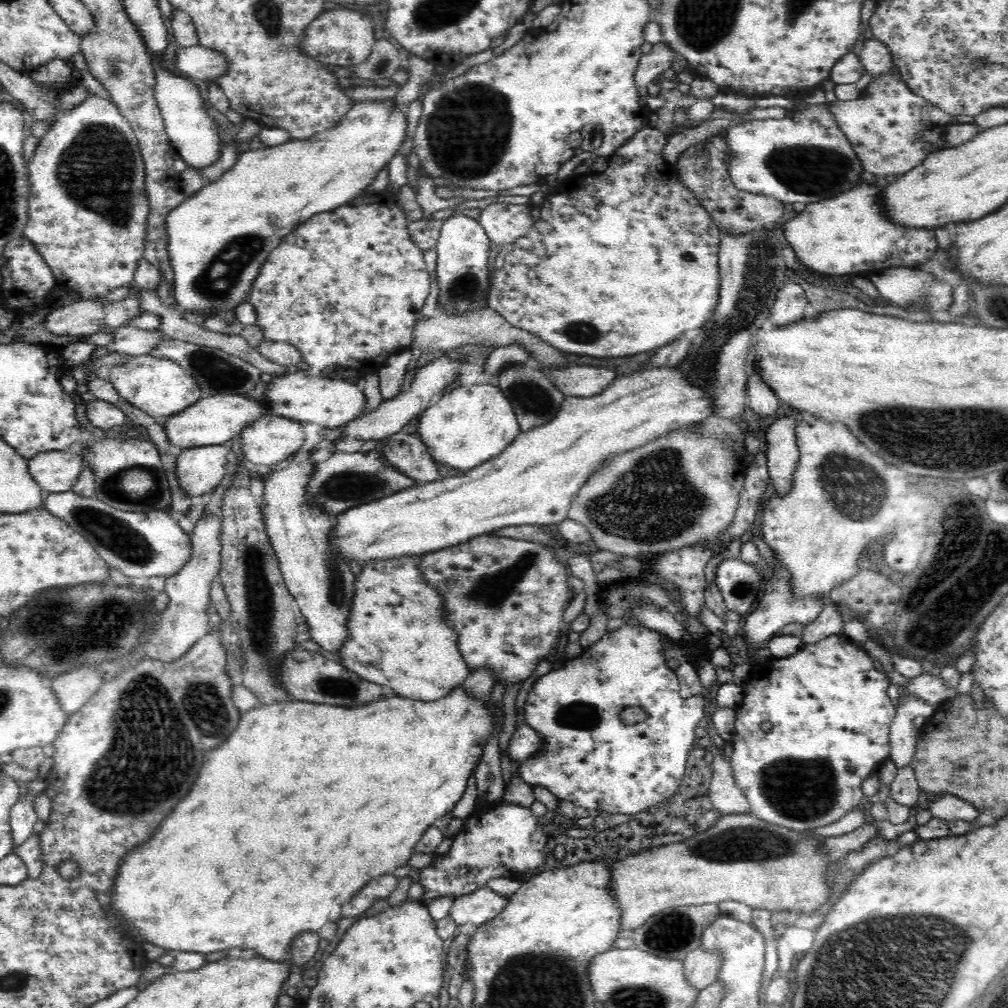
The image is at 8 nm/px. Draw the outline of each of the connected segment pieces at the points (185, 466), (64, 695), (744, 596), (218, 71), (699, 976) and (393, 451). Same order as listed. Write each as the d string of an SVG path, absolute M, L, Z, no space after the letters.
M227 444L178 451L176 474L188 497L197 501L220 484L227 473L228 454L230 454L230 448Z
M81 667L70 674L58 676L51 680L51 689L55 692L56 701L66 715L79 712L90 697L105 682L105 676L94 667Z
M738 557L723 560L717 566L714 581L727 610L739 615L750 612L750 608L760 599L764 585L764 578L754 565Z
M200 45L178 49L174 58L174 66L184 76L200 80L215 79L224 75L228 70L226 56L217 50Z
M701 947L689 952L683 960L686 980L696 989L702 990L716 981L721 965L717 952L708 952Z
M402 430L386 439L381 456L406 476L420 483L431 483L442 478L445 471L434 462L427 450L428 447L417 435Z

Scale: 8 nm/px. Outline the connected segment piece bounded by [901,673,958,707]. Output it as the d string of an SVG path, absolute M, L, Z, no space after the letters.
M926 673L909 679L908 684L901 687L901 691L922 698L926 703L936 707L958 694L956 688L948 688L937 673Z

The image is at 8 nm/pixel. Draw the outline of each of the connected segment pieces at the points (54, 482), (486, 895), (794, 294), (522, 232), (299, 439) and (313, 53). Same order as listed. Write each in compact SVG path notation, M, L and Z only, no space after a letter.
M42 451L28 459L28 471L46 493L63 493L74 488L84 460L65 451Z
M487 886L474 892L458 897L449 910L448 916L456 925L471 923L479 927L494 918L511 899L510 896L500 896Z
M788 281L777 293L769 319L773 326L798 322L804 318L807 305L809 305L809 301L800 283Z
M489 204L481 210L477 221L485 229L494 249L525 237L535 224L528 204Z
M271 413L254 420L240 432L244 460L270 466L294 456L306 440L300 423Z
M330 9L316 17L304 30L304 38L298 44L300 51L308 57L328 66L356 66L368 60L372 47L378 38L374 36L372 20L363 11Z

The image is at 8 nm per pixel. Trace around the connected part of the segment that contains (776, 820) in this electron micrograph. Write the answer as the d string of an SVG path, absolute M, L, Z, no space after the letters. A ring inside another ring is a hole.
M830 635L815 644L804 644L801 650L786 657L765 657L758 665L752 666L750 676L744 681L739 691L743 695L742 702L735 708L736 724L732 740L733 752L729 758L736 785L744 791L748 799L749 812L754 816L791 831L805 832L813 828L828 826L840 820L847 812L862 804L865 794L862 791L864 780L878 773L881 765L889 758L890 725L897 710L886 695L891 680L884 671L878 672L874 660L860 645L849 642L841 635ZM769 723L771 729L764 731L762 724Z

